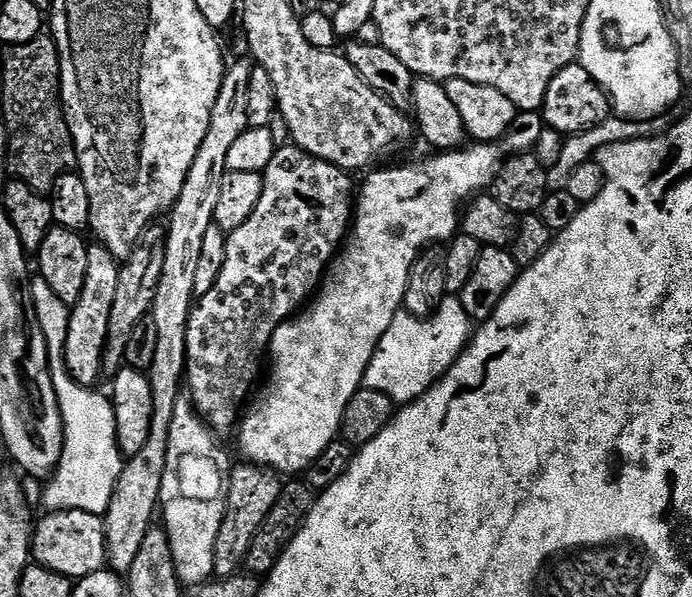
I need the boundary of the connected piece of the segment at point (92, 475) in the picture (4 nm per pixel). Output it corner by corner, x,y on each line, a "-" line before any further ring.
62,358
55,361
52,381
64,419
64,449
54,475
45,483
49,483
44,488
45,509
54,512
86,510
95,516
103,516
126,463
118,446
111,399
105,393
103,396
100,390
76,384

